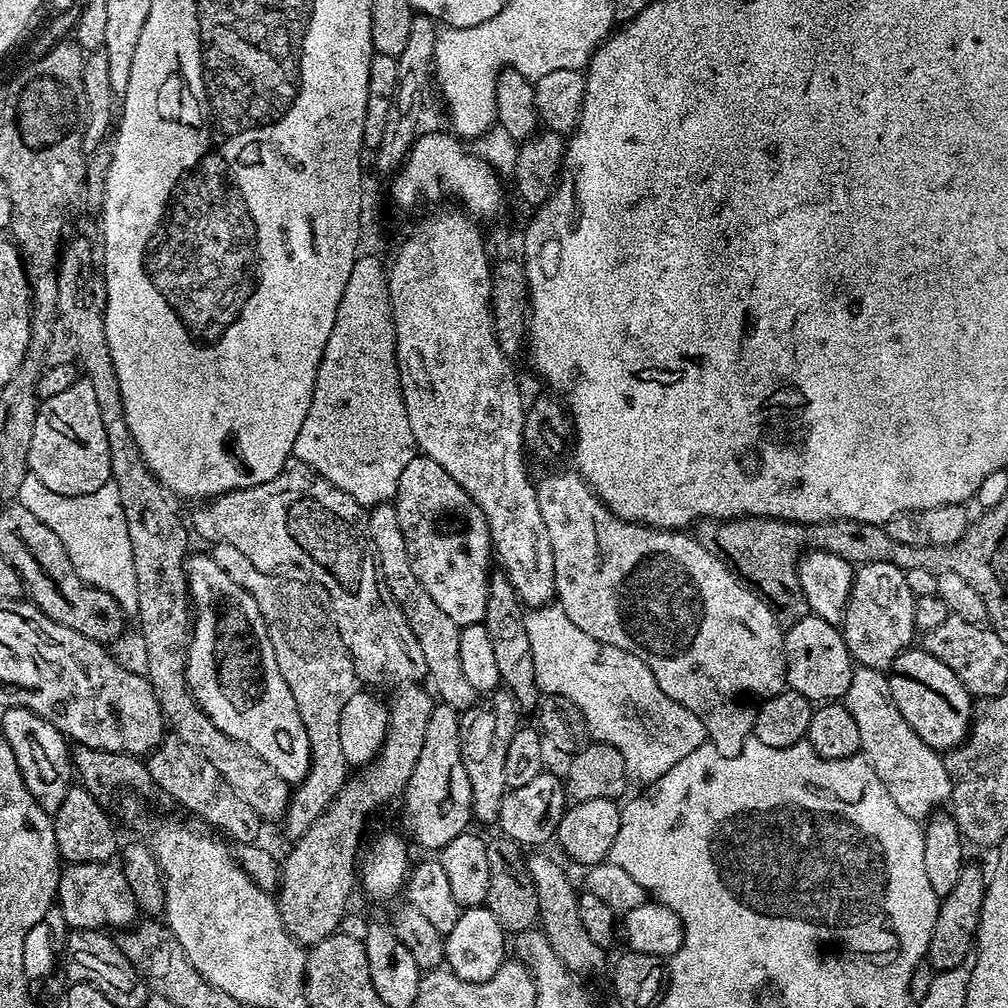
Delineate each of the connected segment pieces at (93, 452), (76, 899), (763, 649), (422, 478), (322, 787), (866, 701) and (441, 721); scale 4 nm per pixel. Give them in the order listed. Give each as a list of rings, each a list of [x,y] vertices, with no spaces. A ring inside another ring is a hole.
[[[87,378],[77,379],[72,386],[45,399],[37,407],[28,466],[31,475],[39,478],[46,487],[66,496],[90,494],[111,481],[110,446],[106,442],[106,426],[102,426],[98,397]]]
[[[116,862],[65,863],[60,870],[55,903],[58,905],[58,912],[60,908],[65,922],[69,924],[67,927],[72,930],[78,928],[123,930],[129,927],[138,916],[134,894],[130,894],[124,869]]]
[[[579,471],[552,472],[544,476],[536,484],[538,494],[538,506],[542,510],[542,518],[546,522],[546,530],[550,534],[550,546],[554,550],[554,568],[556,574],[556,594],[564,613],[579,628],[591,634],[596,640],[604,644],[613,644],[624,648],[628,652],[634,652],[641,656],[650,666],[658,686],[674,702],[686,706],[702,722],[707,739],[720,751],[721,756],[736,756],[743,750],[744,744],[753,735],[756,726],[756,712],[765,700],[785,691],[788,678],[786,666],[786,636],[780,625],[774,618],[767,600],[761,598],[749,585],[745,584],[723,560],[719,560],[710,550],[706,550],[696,539],[695,535],[684,530],[669,530],[667,528],[653,527],[650,524],[639,524],[631,520],[624,520],[608,508],[607,504],[597,495],[597,492],[584,480]]]
[[[417,454],[402,470],[402,478],[398,478],[398,486],[394,497],[398,520],[408,540],[408,549],[412,552],[412,559],[416,571],[420,573],[420,580],[426,590],[454,618],[454,622],[461,626],[465,624],[479,624],[487,614],[488,581],[492,560],[494,564],[494,547],[492,532],[488,529],[488,520],[482,509],[474,502],[474,498],[465,488],[458,486],[438,462],[423,454]]]
[[[217,543],[216,549],[211,549],[211,556],[220,566],[226,570],[226,574],[230,574],[230,578],[234,578],[234,582],[238,582],[246,589],[249,594],[254,598],[254,602],[258,602],[258,610],[262,610],[262,618],[266,622],[268,627],[268,633],[270,634],[270,642],[274,642],[274,654],[278,658],[278,670],[282,670],[282,678],[286,678],[286,686],[290,686],[290,694],[294,694],[294,702],[298,706],[298,714],[302,714],[302,722],[306,726],[306,734],[310,738],[310,750],[312,751],[312,761],[310,762],[310,770],[305,774],[303,780],[299,784],[295,785],[294,791],[291,793],[288,802],[288,811],[284,813],[282,817],[282,824],[288,827],[288,832],[292,838],[297,838],[303,834],[303,832],[311,826],[312,823],[324,811],[330,806],[331,800],[335,797],[340,790],[344,781],[350,776],[350,765],[346,754],[342,754],[342,709],[346,707],[346,702],[350,702],[350,696],[358,690],[358,684],[356,684],[356,676],[358,677],[358,666],[352,660],[351,653],[348,652],[348,647],[344,644],[344,640],[340,637],[340,630],[336,625],[336,617],[332,615],[332,599],[328,593],[327,587],[323,583],[320,584],[316,580],[311,580],[308,574],[296,574],[300,576],[284,576],[288,574],[281,574],[279,571],[268,572],[266,570],[258,570],[258,566],[254,566],[254,562],[250,562],[250,558],[246,558],[246,554],[242,554],[242,550],[238,550],[238,546],[232,546],[230,544]]]
[[[857,667],[850,678],[850,686],[842,702],[850,710],[850,714],[854,714],[854,720],[858,722],[858,734],[862,734],[860,752],[876,771],[878,778],[886,786],[890,798],[894,798],[894,804],[898,806],[898,810],[902,810],[902,814],[912,816],[917,822],[924,822],[939,809],[936,808],[939,804],[947,805],[951,801],[952,783],[944,765],[944,756],[937,749],[928,746],[910,726],[910,722],[902,718],[902,710],[898,710],[890,694],[888,677],[881,669]]]
[[[443,702],[437,703],[426,729],[425,744],[422,746],[421,757],[410,774],[408,786],[402,792],[404,798],[404,820],[412,831],[412,836],[424,848],[442,850],[458,834],[469,831],[473,823],[472,786],[464,765],[464,737],[462,735],[461,713]]]

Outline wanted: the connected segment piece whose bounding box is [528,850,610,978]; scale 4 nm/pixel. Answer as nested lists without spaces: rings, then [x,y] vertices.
[[[544,850],[533,851],[528,856],[528,869],[532,874],[532,881],[536,886],[538,902],[540,903],[539,927],[546,934],[550,946],[562,958],[564,965],[575,972],[577,977],[596,976],[600,971],[607,969],[610,960],[604,957],[605,949],[598,942],[590,938],[586,926],[582,926],[580,917],[580,892],[572,885],[568,872],[552,856],[547,856]]]

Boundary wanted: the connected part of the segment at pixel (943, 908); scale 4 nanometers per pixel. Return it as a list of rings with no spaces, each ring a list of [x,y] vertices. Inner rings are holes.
[[[969,863],[961,870],[961,877],[958,878],[954,890],[940,900],[940,909],[936,915],[926,957],[927,963],[932,963],[936,972],[950,970],[973,955],[976,938],[982,932],[980,917],[985,887],[986,872],[983,872],[978,865]]]

